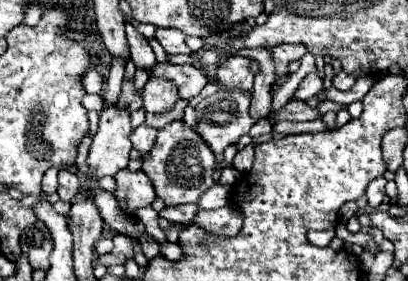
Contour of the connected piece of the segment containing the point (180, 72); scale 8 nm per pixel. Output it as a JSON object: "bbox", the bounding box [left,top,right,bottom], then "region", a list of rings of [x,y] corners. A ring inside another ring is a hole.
{"bbox":[150,63,208,99],"region":[[[164,63],[164,65],[156,65],[154,71],[150,71],[150,75],[174,81],[178,85],[178,97],[180,99],[192,99],[192,97],[200,95],[200,91],[208,83],[206,73],[202,69],[192,67],[192,65]]]}

